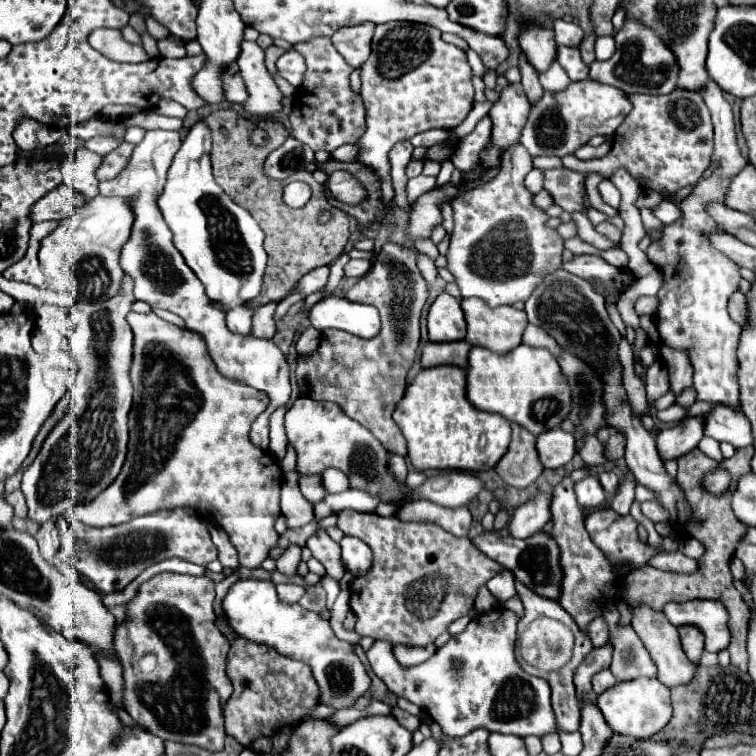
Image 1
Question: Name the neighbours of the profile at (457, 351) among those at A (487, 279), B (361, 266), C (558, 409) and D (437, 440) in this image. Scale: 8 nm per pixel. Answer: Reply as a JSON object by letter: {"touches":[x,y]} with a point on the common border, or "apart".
{"A":"apart","B":"apart","C":{"touches":[467,358]},"D":{"touches":[445,364]}}

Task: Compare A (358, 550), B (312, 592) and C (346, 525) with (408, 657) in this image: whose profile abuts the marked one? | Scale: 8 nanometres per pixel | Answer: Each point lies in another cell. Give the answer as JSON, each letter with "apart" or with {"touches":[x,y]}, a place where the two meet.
{"A":"apart","B":"apart","C":{"touches":[412,646]}}

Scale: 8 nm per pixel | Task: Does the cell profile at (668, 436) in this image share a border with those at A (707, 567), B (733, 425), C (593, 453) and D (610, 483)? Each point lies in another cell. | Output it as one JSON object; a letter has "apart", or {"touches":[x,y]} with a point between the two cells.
{"A":{"touches":[687,454]},"B":{"touches":[702,425]},"C":"apart","D":"apart"}

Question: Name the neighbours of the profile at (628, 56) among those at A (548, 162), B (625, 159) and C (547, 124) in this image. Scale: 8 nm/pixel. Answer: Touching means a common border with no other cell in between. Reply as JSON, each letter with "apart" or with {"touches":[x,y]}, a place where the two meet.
{"A":"apart","B":{"touches":[651,93]},"C":{"touches":[607,84]}}

